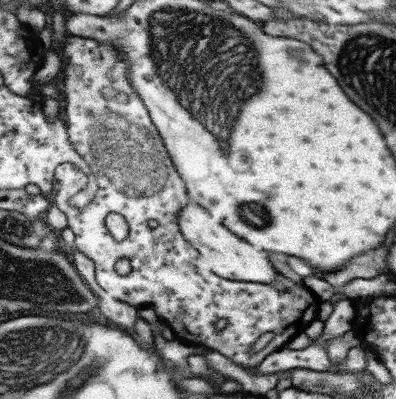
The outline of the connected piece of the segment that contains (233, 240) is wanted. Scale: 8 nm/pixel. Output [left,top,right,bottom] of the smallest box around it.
[179,201,275,283]

